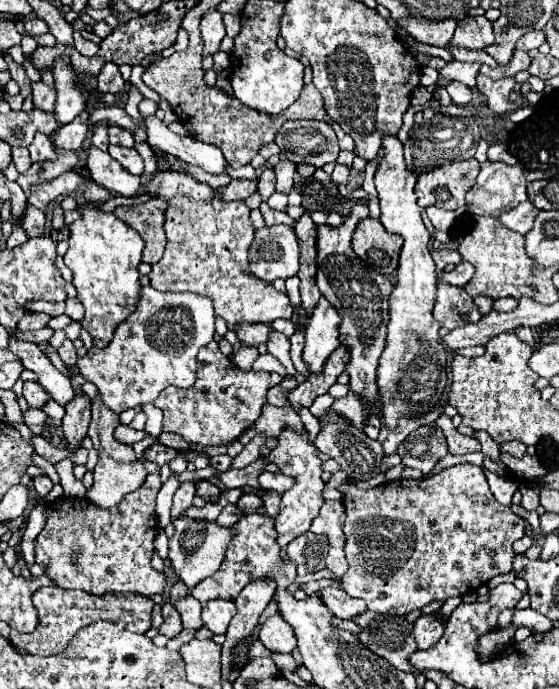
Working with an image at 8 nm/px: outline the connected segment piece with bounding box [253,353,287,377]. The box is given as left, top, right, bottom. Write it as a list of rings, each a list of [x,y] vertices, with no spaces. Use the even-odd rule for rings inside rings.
[[[269,353],[259,355],[259,357],[255,359],[255,363],[253,363],[253,369],[255,369],[255,371],[271,371],[271,373],[279,373],[281,377],[287,377],[285,367],[283,367],[273,355],[269,355]]]

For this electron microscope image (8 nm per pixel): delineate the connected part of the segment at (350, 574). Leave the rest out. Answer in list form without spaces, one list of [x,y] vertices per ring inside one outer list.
[[[455,465],[435,477],[427,477],[427,479],[397,479],[397,481],[387,481],[379,487],[373,489],[357,489],[353,485],[353,481],[345,481],[343,487],[337,487],[343,493],[343,507],[345,507],[345,523],[343,523],[343,533],[345,533],[345,555],[347,555],[347,563],[349,569],[343,575],[343,591],[351,597],[359,597],[367,603],[367,609],[377,611],[381,615],[407,615],[413,609],[421,609],[427,603],[435,601],[435,599],[447,599],[453,595],[465,595],[471,593],[475,589],[479,589],[481,585],[485,585],[489,579],[493,579],[495,575],[503,575],[509,573],[513,567],[513,543],[515,539],[521,539],[525,535],[525,521],[515,515],[511,511],[511,507],[501,505],[493,493],[489,491],[487,485],[487,477],[483,473],[483,467],[477,465]]]

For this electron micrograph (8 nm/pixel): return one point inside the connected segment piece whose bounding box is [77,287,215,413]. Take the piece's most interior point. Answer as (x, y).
(156, 347)

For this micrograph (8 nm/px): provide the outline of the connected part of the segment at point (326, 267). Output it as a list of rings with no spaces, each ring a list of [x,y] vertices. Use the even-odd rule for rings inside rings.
[[[357,203],[349,217],[345,217],[341,227],[319,225],[317,237],[317,285],[321,293],[329,299],[329,303],[341,313],[343,323],[339,327],[339,339],[349,349],[351,361],[347,363],[345,371],[351,377],[349,387],[363,397],[369,405],[377,401],[377,363],[385,347],[385,333],[389,321],[389,295],[393,291],[391,281],[367,267],[351,249],[351,237],[357,223],[369,215],[365,203]],[[343,305],[357,305],[357,307],[343,307]]]

